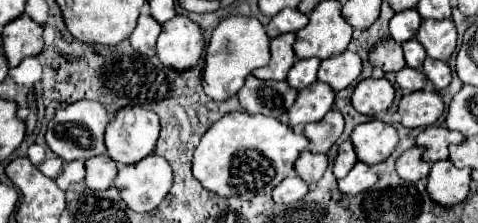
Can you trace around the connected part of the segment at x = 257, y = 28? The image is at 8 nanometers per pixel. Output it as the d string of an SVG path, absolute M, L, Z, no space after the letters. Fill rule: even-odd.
M229 16L219 22L205 48L203 90L211 100L227 100L241 90L245 78L255 68L261 68L265 64L269 64L269 36L265 34L261 22L247 16Z

